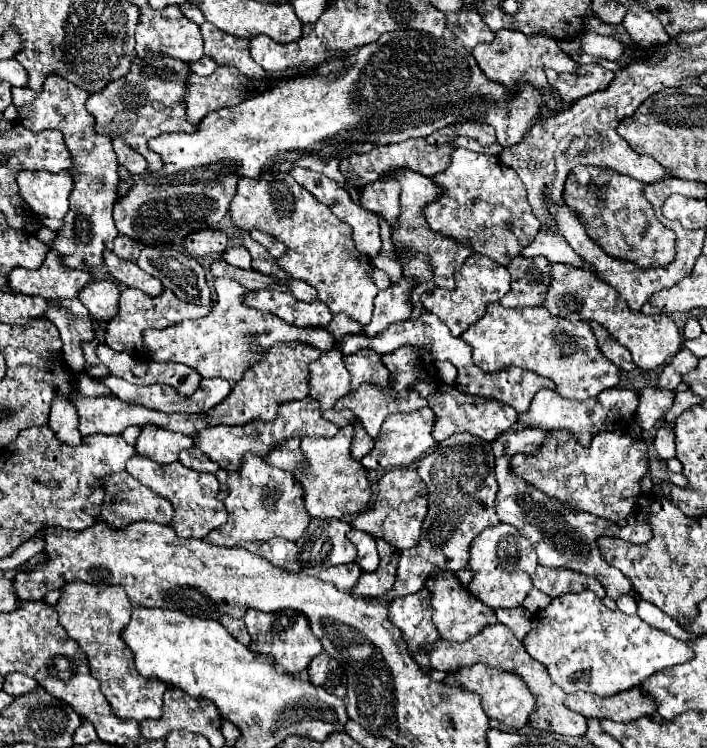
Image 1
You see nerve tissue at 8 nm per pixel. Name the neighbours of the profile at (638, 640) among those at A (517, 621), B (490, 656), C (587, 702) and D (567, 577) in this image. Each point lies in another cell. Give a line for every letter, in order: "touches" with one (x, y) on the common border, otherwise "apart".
A: touches (530, 628)
B: touches (544, 667)
C: touches (602, 696)
D: touches (578, 592)

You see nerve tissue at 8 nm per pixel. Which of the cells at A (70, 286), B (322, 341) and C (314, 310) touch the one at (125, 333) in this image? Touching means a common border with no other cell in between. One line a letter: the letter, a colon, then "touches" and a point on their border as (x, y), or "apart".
A: apart
B: touches (170, 325)
C: apart

